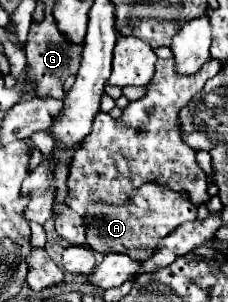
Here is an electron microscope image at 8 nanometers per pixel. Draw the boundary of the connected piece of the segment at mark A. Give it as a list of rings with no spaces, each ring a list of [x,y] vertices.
[[[144,183],[136,193],[132,193],[132,205],[112,207],[112,205],[88,205],[86,213],[96,213],[96,217],[84,217],[88,247],[100,253],[126,253],[136,261],[152,257],[154,245],[172,233],[180,223],[196,219],[196,207],[188,201],[184,193],[176,193],[158,183]]]

